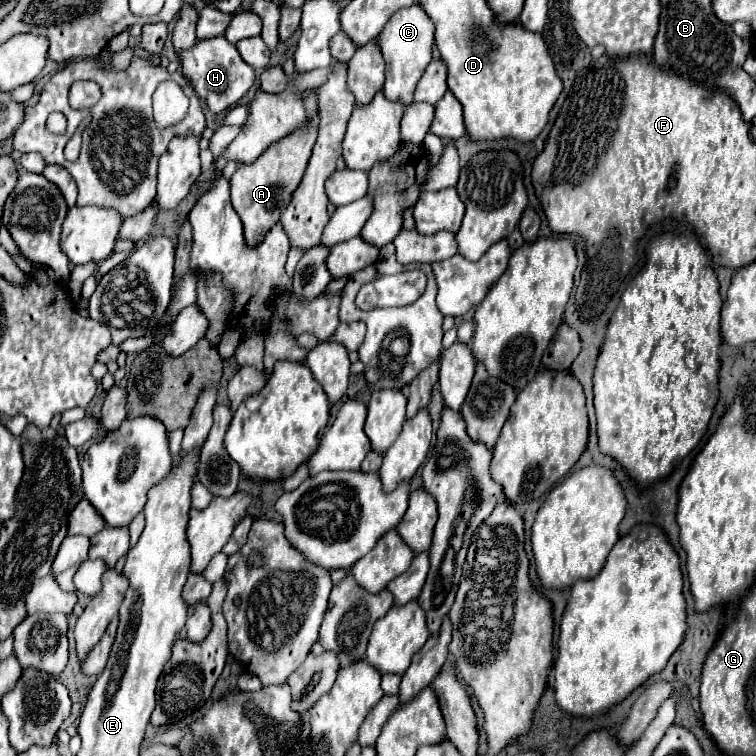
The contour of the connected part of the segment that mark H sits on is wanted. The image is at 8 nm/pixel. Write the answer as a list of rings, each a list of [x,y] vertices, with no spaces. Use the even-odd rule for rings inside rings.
[[[226,37],[196,41],[194,49],[180,53],[180,63],[182,73],[192,83],[196,95],[206,103],[206,107],[214,115],[230,109],[240,97],[248,93],[248,89],[256,81],[256,71],[248,63],[244,63],[238,49],[230,41],[226,41]]]

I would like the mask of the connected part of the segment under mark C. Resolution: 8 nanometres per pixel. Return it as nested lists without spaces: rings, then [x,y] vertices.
[[[414,3],[412,7],[400,9],[396,15],[392,15],[392,19],[378,37],[378,45],[386,59],[384,95],[392,101],[402,101],[402,105],[406,107],[412,103],[412,91],[416,87],[416,79],[420,79],[428,61],[432,59],[434,25],[430,17],[424,13],[424,9],[418,3]]]

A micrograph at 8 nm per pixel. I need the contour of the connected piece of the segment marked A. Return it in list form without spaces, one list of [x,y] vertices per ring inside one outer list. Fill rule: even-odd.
[[[308,89],[308,93],[304,93],[304,109],[308,111],[308,121],[304,125],[298,125],[292,133],[272,143],[254,163],[238,163],[238,169],[230,179],[232,207],[244,223],[244,237],[248,245],[258,245],[264,239],[268,229],[280,219],[282,207],[288,207],[292,201],[292,193],[304,177],[318,131],[318,127],[312,127],[312,121],[316,121],[316,89]]]

